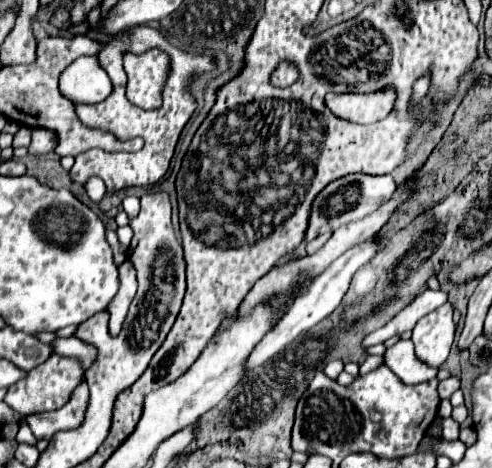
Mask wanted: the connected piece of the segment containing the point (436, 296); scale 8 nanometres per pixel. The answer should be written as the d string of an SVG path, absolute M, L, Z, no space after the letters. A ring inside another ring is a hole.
M425 290L421 292L417 298L413 298L393 320L389 320L383 328L371 332L365 340L363 340L363 346L373 346L373 344L381 344L385 342L387 338L391 336L397 336L397 334L403 334L407 330L413 330L415 324L427 316L429 312L433 312L435 308L443 306L447 302L447 292L443 290Z

